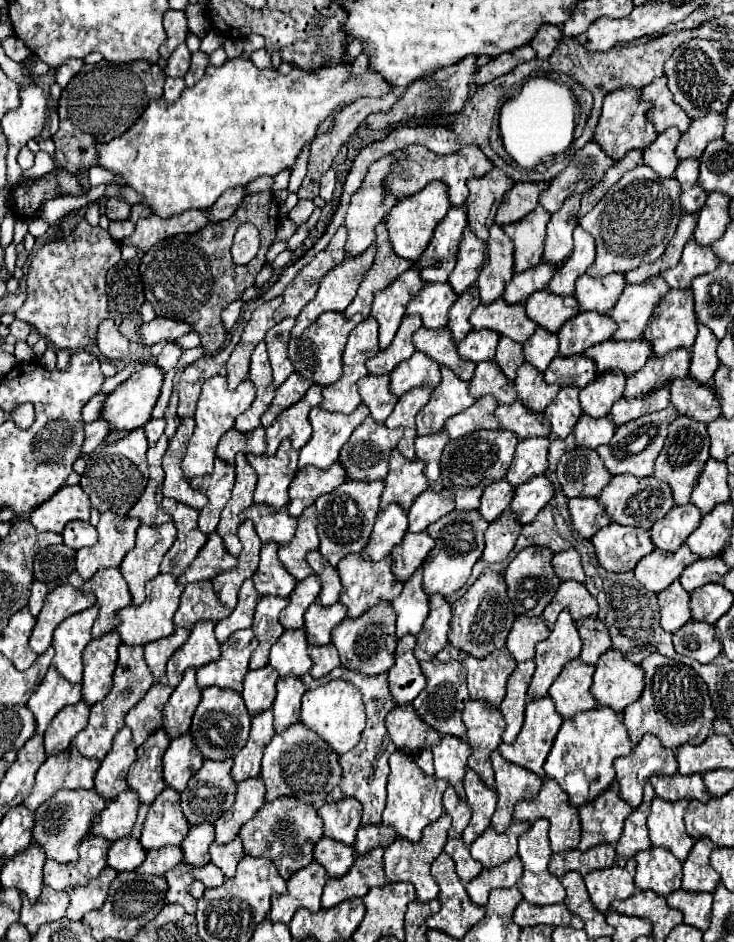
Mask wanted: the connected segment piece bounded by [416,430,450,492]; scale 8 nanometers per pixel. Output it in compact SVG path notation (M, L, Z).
M440 430L436 434L416 438L416 456L426 462L424 474L426 474L428 482L430 482L430 488L434 492L442 490L442 484L440 484L440 458L442 458L442 450L448 442L450 442L450 436L444 430Z

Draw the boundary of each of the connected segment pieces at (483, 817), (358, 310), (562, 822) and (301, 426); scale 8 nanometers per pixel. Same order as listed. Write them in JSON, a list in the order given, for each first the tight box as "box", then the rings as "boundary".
[{"box":[462,768,498,846],"boundary":[[[470,768],[466,770],[466,776],[464,776],[464,790],[466,790],[466,802],[472,808],[472,820],[464,830],[462,838],[464,838],[464,844],[470,846],[486,828],[490,828],[490,818],[496,810],[498,796]]]},{"box":[344,224,412,318],"boundary":[[[384,224],[376,226],[376,248],[378,252],[374,266],[366,272],[356,298],[344,312],[350,318],[354,314],[362,314],[364,318],[368,318],[376,292],[384,290],[388,284],[392,284],[392,280],[396,280],[400,274],[412,268],[410,260],[400,260],[400,256],[396,256],[396,252],[392,250],[392,244],[388,240],[388,228]]]},{"box":[514,778,580,852],"boundary":[[[544,778],[536,798],[520,800],[514,816],[518,820],[546,818],[550,822],[550,844],[552,852],[566,852],[578,848],[580,842],[580,818],[578,810],[570,804],[568,794],[558,788],[556,782]]]},{"box":[266,384,322,456],"boundary":[[[312,384],[304,398],[300,398],[296,404],[292,404],[288,410],[278,414],[278,418],[272,422],[270,428],[266,428],[266,454],[272,456],[280,442],[284,438],[292,438],[292,446],[300,450],[312,436],[312,426],[308,422],[308,412],[310,408],[318,406],[322,402],[322,388],[320,384]]]}]

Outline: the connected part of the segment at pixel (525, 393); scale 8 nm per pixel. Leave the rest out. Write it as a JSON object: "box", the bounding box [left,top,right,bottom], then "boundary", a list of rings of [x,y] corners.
{"box":[514,362,560,412],"boundary":[[[524,362],[518,368],[514,386],[516,386],[520,402],[526,408],[532,408],[536,412],[544,412],[546,406],[554,400],[556,392],[560,390],[558,384],[546,384],[544,374],[538,372],[530,362]]]}

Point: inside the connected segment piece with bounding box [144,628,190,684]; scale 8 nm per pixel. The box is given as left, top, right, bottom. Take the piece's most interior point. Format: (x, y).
(156, 654)

